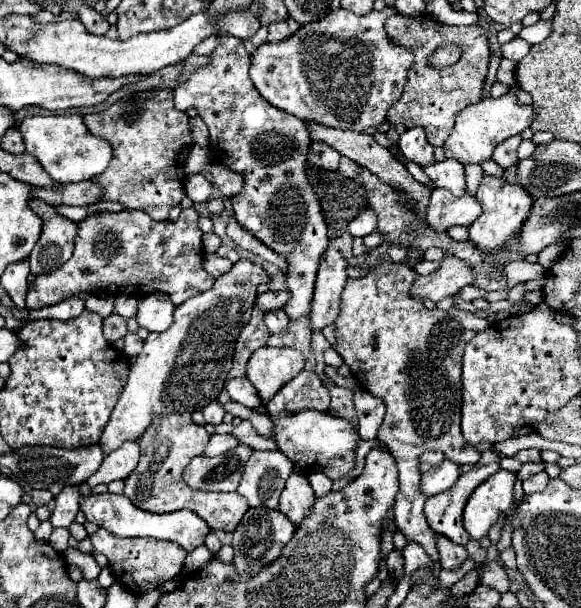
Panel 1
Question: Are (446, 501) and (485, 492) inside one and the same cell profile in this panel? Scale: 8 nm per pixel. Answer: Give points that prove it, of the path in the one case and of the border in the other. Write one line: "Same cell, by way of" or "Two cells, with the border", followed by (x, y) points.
Two cells, with the border (471, 538), (470, 534), (464, 529), (462, 517), (468, 497), (472, 496), (472, 491), (475, 491), (480, 483), (483, 483), (490, 475), (501, 469)

